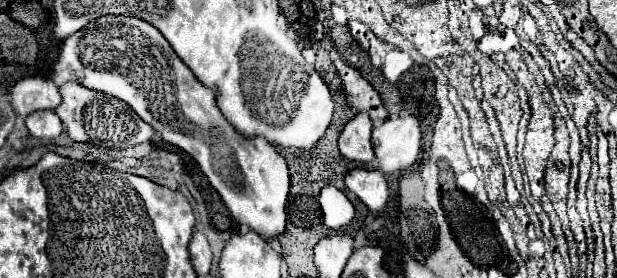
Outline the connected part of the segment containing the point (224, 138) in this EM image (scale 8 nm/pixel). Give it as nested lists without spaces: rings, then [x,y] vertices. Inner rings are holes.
[[[100,16],[98,20],[92,20],[88,26],[80,28],[76,34],[68,36],[62,42],[58,62],[54,64],[52,80],[56,82],[56,86],[62,86],[66,82],[78,82],[90,90],[124,100],[144,122],[148,122],[154,130],[162,134],[164,142],[184,150],[198,162],[200,170],[222,196],[226,208],[236,222],[250,226],[266,240],[284,232],[286,200],[290,192],[290,174],[286,160],[264,136],[246,138],[240,132],[236,134],[236,128],[222,116],[220,108],[216,106],[216,92],[206,88],[192,74],[192,70],[176,56],[172,46],[152,24],[134,16]]]

